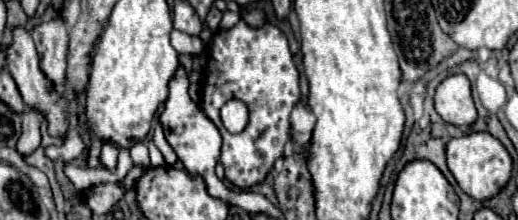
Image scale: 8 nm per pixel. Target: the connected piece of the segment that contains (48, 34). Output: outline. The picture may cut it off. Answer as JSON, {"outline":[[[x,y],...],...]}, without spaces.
{"outline":[[[62,21],[38,23],[32,29],[32,39],[40,55],[42,73],[56,89],[62,89],[66,75],[66,51],[68,51],[68,37],[64,23]]]}

